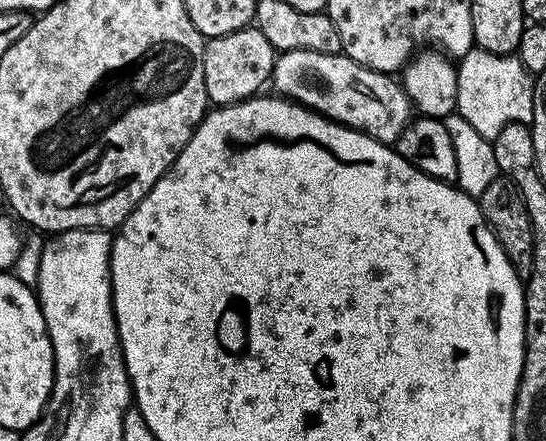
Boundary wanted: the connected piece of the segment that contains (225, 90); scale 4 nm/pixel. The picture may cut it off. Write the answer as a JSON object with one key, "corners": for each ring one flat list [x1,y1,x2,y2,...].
{"corners":[[255,27,207,38,202,55,202,79,206,83,209,102,219,107,257,96,263,90,260,88,271,82,277,56,278,50,272,46,270,39,266,39,266,35]]}

